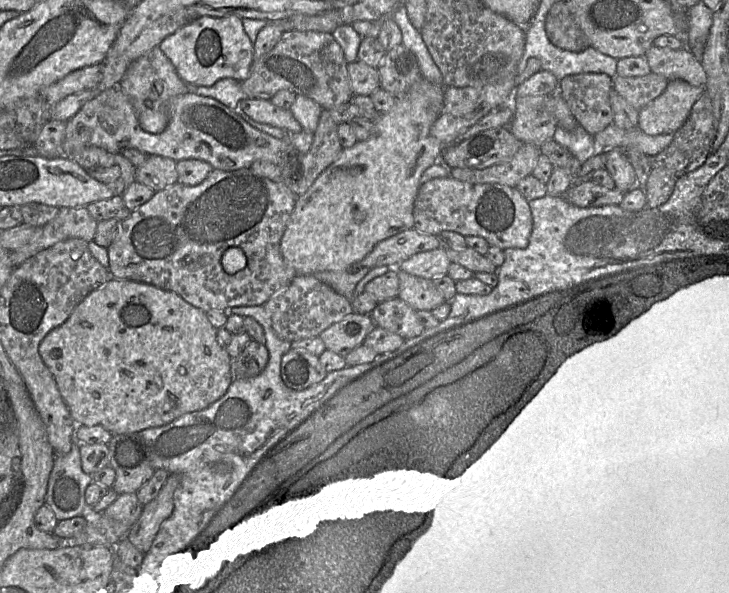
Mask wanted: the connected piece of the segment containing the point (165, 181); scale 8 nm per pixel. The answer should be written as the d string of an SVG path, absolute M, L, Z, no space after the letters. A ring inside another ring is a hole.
M149 155L144 163L136 167L135 181L155 192L178 182L176 161L163 156Z

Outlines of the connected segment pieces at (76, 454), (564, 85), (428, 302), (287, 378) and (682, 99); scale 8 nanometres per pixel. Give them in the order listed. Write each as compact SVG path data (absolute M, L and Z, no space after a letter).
M75 442L69 453L65 455L57 455L55 457L53 469L48 481L48 491L46 495L47 505L54 513L58 521L66 521L75 517L84 517L89 514L89 508L85 502L85 492L87 487L93 482L93 477L86 474L82 469L80 445L84 443Z
M578 73L565 76L558 91L569 109L591 136L613 124L610 104L612 77L605 73Z
M398 270L397 275L398 298L416 311L431 311L446 301L431 279L415 276L402 270Z
M290 348L281 360L281 379L292 390L305 390L322 381L327 373L319 357L304 349Z
M682 80L669 81L665 91L640 110L638 127L648 135L674 134L704 92L704 87Z

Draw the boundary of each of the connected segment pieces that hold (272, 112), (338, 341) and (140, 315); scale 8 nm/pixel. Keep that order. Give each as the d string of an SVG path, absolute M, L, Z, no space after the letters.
M242 99L239 108L253 120L289 132L301 132L302 127L289 109L282 109L266 99Z
M350 313L341 321L321 332L326 350L346 357L363 344L366 336L376 327L369 314Z
M111 279L87 295L65 323L50 331L38 351L77 425L100 425L113 435L132 434L203 410L227 392L233 381L233 360L218 345L216 334L206 313L174 292Z

